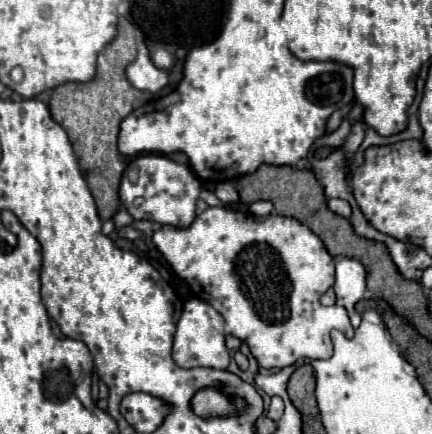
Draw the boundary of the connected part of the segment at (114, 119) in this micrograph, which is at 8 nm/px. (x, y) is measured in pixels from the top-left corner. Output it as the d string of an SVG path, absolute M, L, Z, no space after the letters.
M125 18L117 24L117 36L101 50L97 74L89 82L67 82L53 90L49 100L49 110L55 122L63 126L69 134L73 150L79 158L81 172L89 184L91 180L91 194L95 198L97 210L101 220L109 220L119 208L119 180L125 170L125 156L117 150L117 134L119 124L125 120L135 108L143 106L151 100L149 92L141 92L133 88L125 76L125 68L137 58L137 44L135 44L135 26Z

